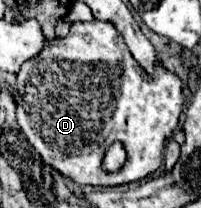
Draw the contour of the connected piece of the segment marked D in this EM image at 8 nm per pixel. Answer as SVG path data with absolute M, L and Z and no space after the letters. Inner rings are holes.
M96 19L72 23L70 33L64 39L50 43L50 47L42 49L42 55L38 53L36 57L28 59L18 71L16 87L20 95L18 99L22 101L16 113L18 125L40 153L44 163L80 185L94 187L124 185L152 175L164 161L166 141L178 127L178 117L184 103L182 81L174 73L166 71L164 67L156 67L154 75L148 77L138 61L130 55L114 25ZM114 141L124 145L128 157L120 171L108 173L102 169L102 161Z

